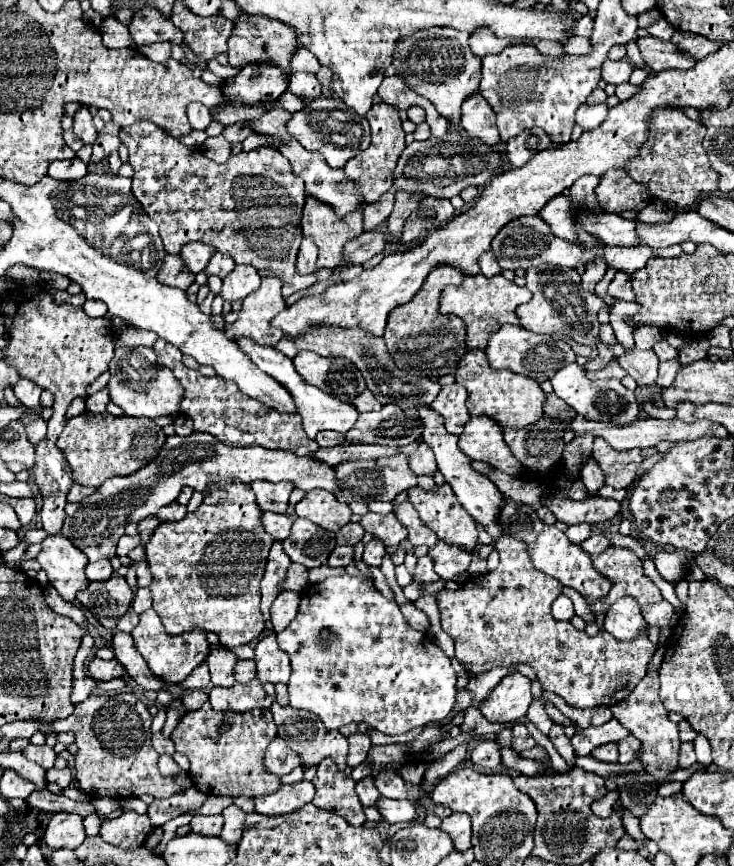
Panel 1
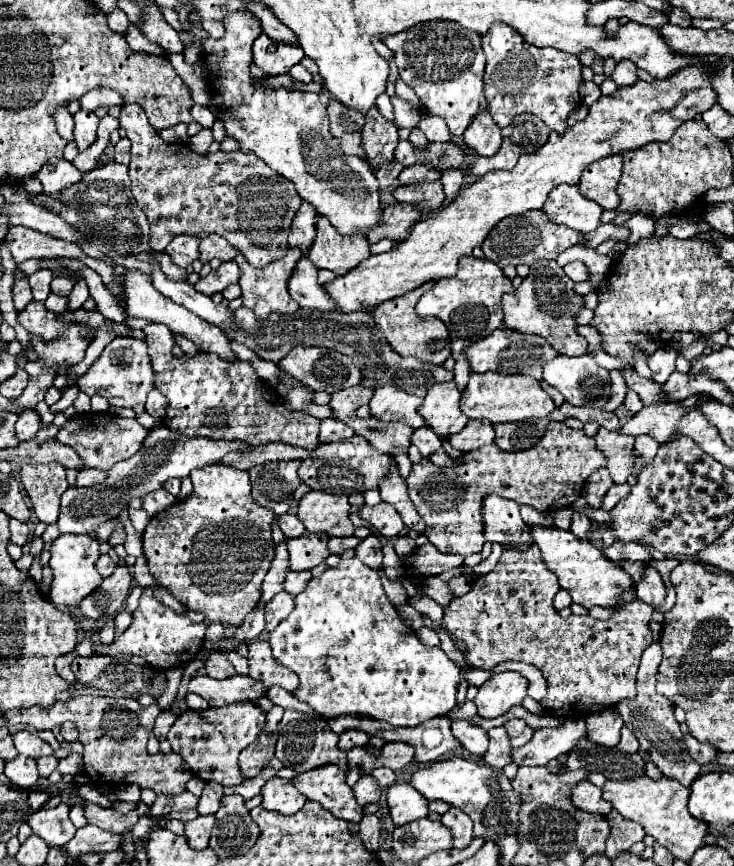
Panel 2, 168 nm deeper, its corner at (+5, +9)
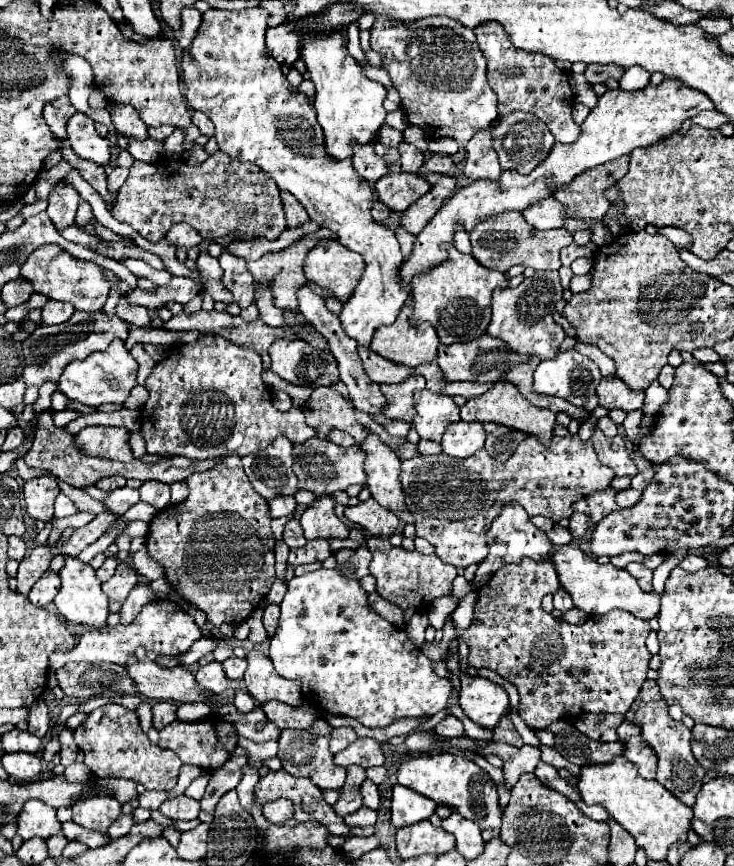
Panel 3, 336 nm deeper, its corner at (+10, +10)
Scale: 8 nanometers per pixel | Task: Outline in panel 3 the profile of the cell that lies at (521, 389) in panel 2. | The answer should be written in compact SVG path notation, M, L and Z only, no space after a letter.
M494 383L492 389L488 389L484 395L478 395L476 399L468 399L464 407L460 407L460 417L462 421L492 421L498 425L506 425L518 431L524 431L528 435L538 435L542 443L548 443L552 437L552 427L556 423L556 415L550 409L542 409L542 407L534 407L528 399L524 399L524 395L520 395L520 391L516 391L516 387L512 387L512 383Z

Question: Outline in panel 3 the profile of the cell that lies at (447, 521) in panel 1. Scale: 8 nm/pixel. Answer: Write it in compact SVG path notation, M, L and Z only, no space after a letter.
M554 435L550 445L546 447L536 437L524 439L514 455L510 455L508 461L500 463L498 459L492 459L484 449L476 451L470 457L464 459L452 459L450 455L418 455L414 459L402 461L402 487L406 493L406 505L410 513L414 515L416 523L416 537L426 539L434 545L436 555L454 567L468 567L472 563L480 563L488 555L486 545L486 531L492 523L492 519L500 513L500 505L506 501L520 503L528 515L544 515L554 521L560 521L564 517L570 517L570 505L574 501L584 499L592 491L604 489L614 479L614 471L610 467L604 467L592 447L592 441L582 441L578 435L566 435L558 437Z

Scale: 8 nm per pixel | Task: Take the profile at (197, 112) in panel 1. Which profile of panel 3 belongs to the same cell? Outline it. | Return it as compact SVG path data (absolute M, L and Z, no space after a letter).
M192 111L192 123L200 129L202 135L206 135L206 137L212 137L212 135L214 135L214 125L212 125L212 121L210 121L206 115L202 115L200 111Z

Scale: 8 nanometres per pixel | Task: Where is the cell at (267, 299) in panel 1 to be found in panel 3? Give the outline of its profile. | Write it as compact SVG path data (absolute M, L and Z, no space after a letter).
M318 229L318 231L314 231L314 233L304 235L300 241L292 243L292 245L286 247L284 251L266 253L266 255L260 257L258 261L248 263L248 271L250 271L252 277L256 279L256 295L262 295L264 291L268 291L268 293L272 295L276 307L280 307L280 309L296 309L296 307L298 307L296 289L308 281L308 279L304 277L304 259L306 259L306 253L308 253L320 239L334 239L334 235L332 235L332 231L328 231L328 229Z

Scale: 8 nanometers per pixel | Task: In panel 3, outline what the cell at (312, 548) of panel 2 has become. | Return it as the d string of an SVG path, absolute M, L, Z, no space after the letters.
M310 539L304 547L290 549L288 565L290 567L298 567L298 565L314 563L314 561L324 561L328 555L330 555L328 541L324 541L324 539Z

